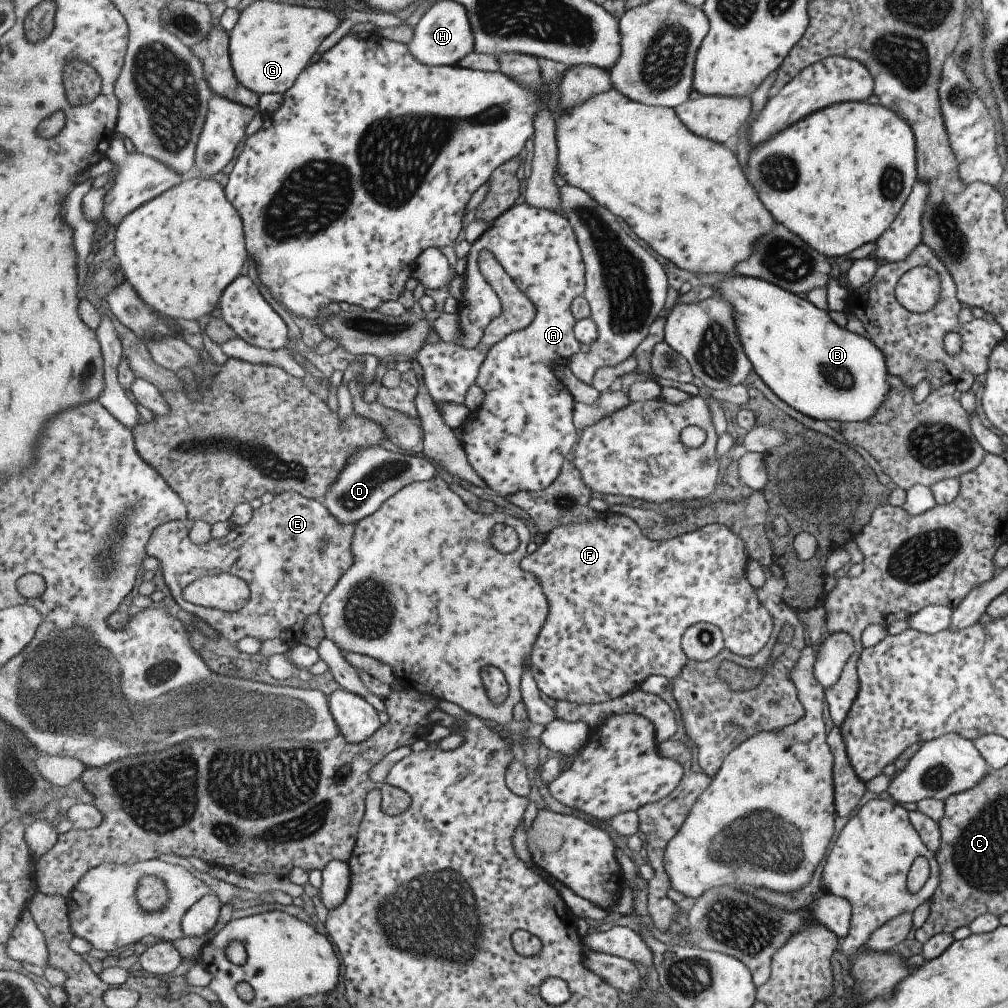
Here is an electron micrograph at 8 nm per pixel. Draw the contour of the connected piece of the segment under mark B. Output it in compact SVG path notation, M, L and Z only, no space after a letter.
M733 274L728 279L723 279L721 282L712 286L713 294L721 297L728 303L733 305L734 319L741 337L741 346L744 353L749 357L749 362L752 362L753 370L757 376L763 381L769 390L785 402L791 408L805 414L811 418L819 420L835 420L835 422L862 422L866 418L872 417L878 406L884 401L885 395L888 393L888 384L886 383L886 376L889 375L884 363L884 356L869 338L863 338L858 334L850 333L847 329L838 327L824 310L819 310L813 306L803 296L797 296L789 291L783 290L770 282L755 278L746 277L743 275Z

